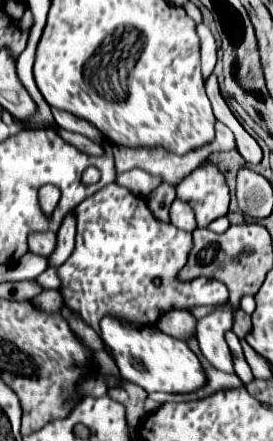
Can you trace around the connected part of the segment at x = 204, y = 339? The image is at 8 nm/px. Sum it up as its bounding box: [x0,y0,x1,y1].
[196,304,234,372]

